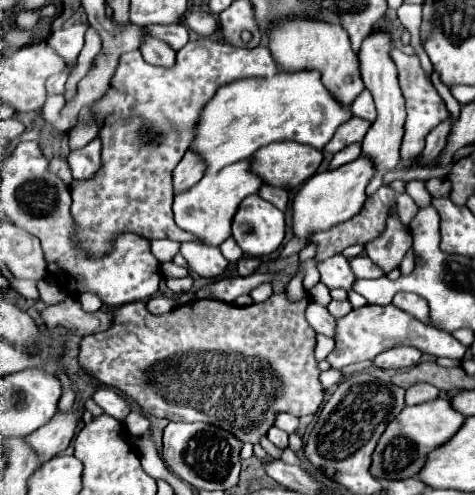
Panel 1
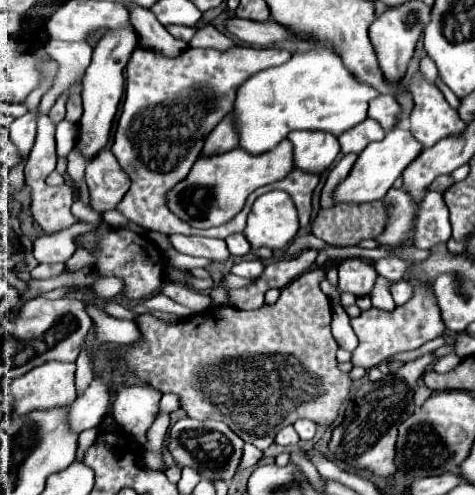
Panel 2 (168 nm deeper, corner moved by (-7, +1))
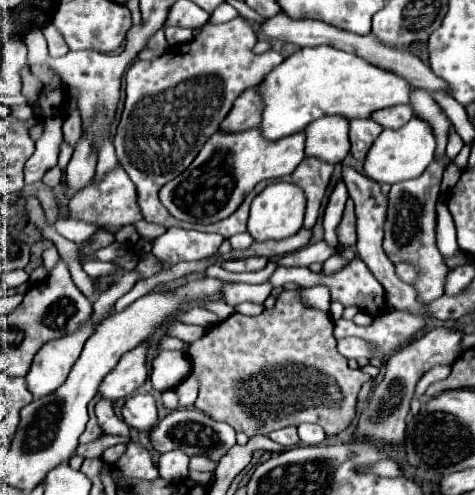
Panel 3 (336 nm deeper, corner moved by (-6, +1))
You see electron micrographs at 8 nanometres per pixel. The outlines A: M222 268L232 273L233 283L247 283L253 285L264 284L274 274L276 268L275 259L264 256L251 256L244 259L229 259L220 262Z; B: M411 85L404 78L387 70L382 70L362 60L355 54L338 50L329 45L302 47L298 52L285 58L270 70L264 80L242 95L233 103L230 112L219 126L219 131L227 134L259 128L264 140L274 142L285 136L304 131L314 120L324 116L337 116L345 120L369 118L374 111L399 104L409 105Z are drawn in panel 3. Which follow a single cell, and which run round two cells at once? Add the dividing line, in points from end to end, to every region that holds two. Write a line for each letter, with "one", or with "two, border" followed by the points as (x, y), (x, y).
A: two, border (270, 259), (257, 271), (236, 271), (233, 273)
B: two, border (257, 87), (257, 94), (262, 105), (259, 127)

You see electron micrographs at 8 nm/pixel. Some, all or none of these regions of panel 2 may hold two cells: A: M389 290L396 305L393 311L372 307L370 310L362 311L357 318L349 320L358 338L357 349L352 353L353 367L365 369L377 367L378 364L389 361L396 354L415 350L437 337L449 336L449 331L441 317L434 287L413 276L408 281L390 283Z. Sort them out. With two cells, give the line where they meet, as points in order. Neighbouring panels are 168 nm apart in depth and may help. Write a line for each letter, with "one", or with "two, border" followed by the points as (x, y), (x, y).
A: two, border (408, 280), (413, 293), (405, 303), (396, 306)

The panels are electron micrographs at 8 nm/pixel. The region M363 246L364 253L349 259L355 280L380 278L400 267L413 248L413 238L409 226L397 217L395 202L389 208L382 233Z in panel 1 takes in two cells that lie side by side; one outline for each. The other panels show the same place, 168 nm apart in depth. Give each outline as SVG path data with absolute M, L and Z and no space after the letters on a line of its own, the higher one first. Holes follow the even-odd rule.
M395 202L389 208L382 233L363 246L365 255L380 266L384 274L400 267L404 256L413 248L413 238L409 226L397 217Z
M362 253L349 259L350 270L352 270L355 280L357 279L375 279L385 276L383 269L375 265L372 260Z

